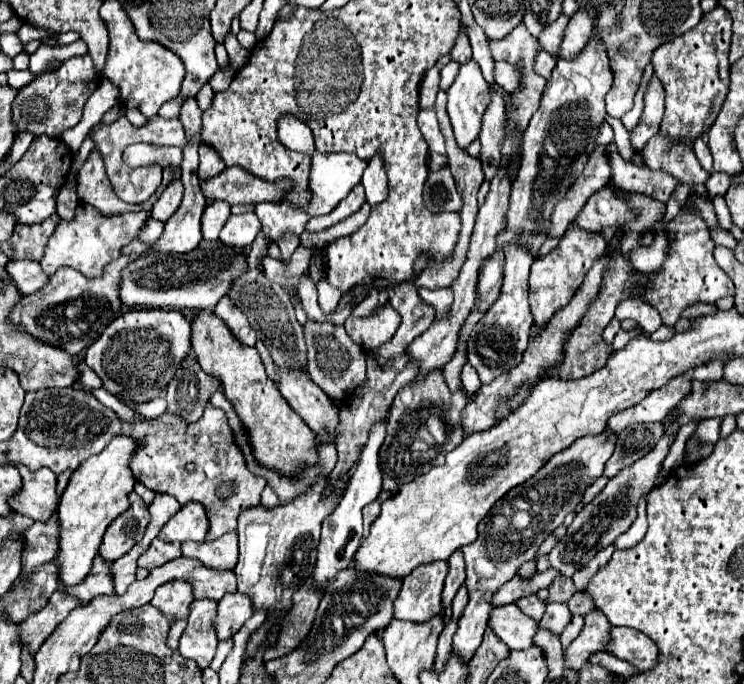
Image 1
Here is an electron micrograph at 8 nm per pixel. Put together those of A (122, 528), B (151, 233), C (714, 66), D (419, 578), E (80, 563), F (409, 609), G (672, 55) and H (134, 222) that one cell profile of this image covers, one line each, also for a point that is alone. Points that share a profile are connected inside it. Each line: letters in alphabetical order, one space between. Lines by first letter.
A
B
C G
D F
E
H

